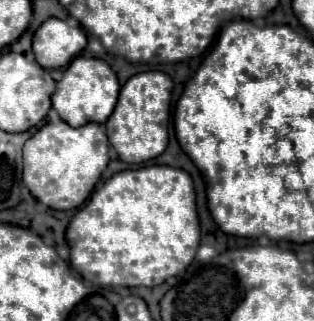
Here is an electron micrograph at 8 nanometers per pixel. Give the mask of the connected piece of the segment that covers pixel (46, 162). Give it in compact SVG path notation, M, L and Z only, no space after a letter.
M67 122L45 124L23 146L23 182L31 194L53 210L79 208L109 162L109 142L101 124L89 122L81 128L71 128Z

